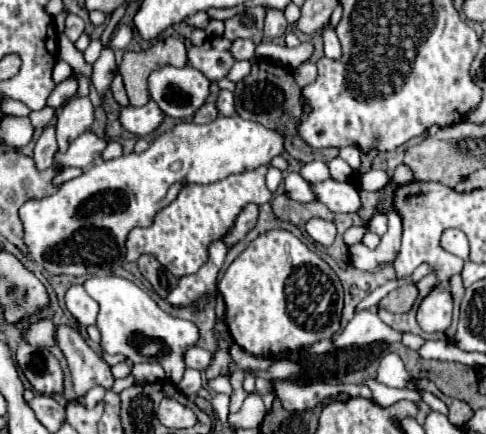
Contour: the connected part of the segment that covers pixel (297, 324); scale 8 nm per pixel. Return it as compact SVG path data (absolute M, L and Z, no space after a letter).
M274 229L254 239L224 271L218 291L226 303L224 321L234 343L256 357L274 357L282 351L300 351L316 341L332 339L340 329L344 293L338 275L300 239L284 229Z

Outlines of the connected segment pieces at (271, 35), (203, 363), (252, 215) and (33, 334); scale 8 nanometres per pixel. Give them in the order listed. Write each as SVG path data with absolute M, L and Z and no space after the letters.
M268 9L266 11L266 21L264 21L264 37L266 39L276 39L286 33L286 19L280 9Z
M192 347L192 349L186 349L184 351L184 365L186 369L206 369L208 363L212 361L212 353L202 349L202 347Z
M248 205L248 207L238 215L238 219L236 219L234 227L230 229L230 233L224 237L224 243L234 245L234 243L242 241L242 239L248 235L248 231L256 225L256 219L258 219L258 205Z
M38 321L34 323L28 333L26 333L26 341L30 345L36 345L36 347L52 347L54 345L54 327L50 321Z

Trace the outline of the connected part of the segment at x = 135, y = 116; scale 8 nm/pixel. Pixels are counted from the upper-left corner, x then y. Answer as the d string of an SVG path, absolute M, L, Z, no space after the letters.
M148 101L142 107L122 107L118 113L120 125L138 137L144 137L144 135L156 131L156 127L160 125L162 119L164 119L164 115L154 101Z

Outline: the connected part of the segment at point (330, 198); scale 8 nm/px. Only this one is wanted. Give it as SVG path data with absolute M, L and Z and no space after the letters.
M326 179L322 183L312 185L318 201L322 201L330 211L336 213L354 213L360 209L360 195L352 183L338 183L334 179Z

